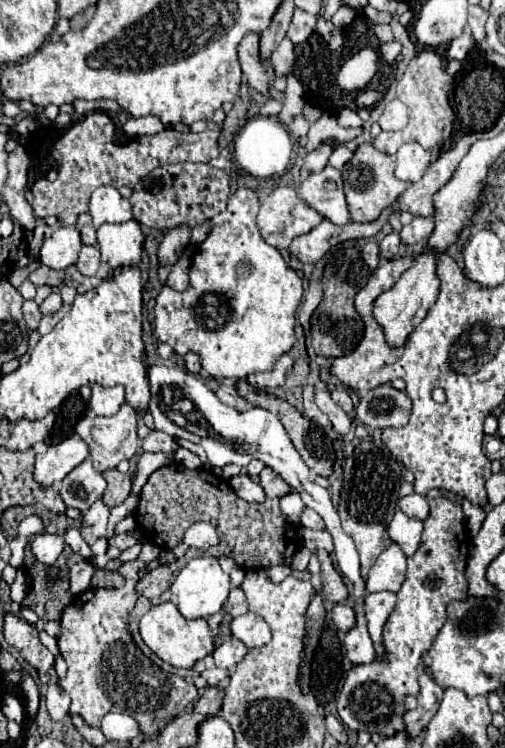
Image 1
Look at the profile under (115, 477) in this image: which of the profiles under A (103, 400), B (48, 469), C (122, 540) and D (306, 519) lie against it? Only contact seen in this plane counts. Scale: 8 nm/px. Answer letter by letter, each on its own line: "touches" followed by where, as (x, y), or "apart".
A: apart
B: apart
C: apart
D: apart

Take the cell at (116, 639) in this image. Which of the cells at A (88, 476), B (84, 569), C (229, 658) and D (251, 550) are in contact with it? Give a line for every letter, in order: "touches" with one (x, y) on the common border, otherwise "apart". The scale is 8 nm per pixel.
A: apart
B: touches (81, 593)
C: apart
D: touches (153, 543)

